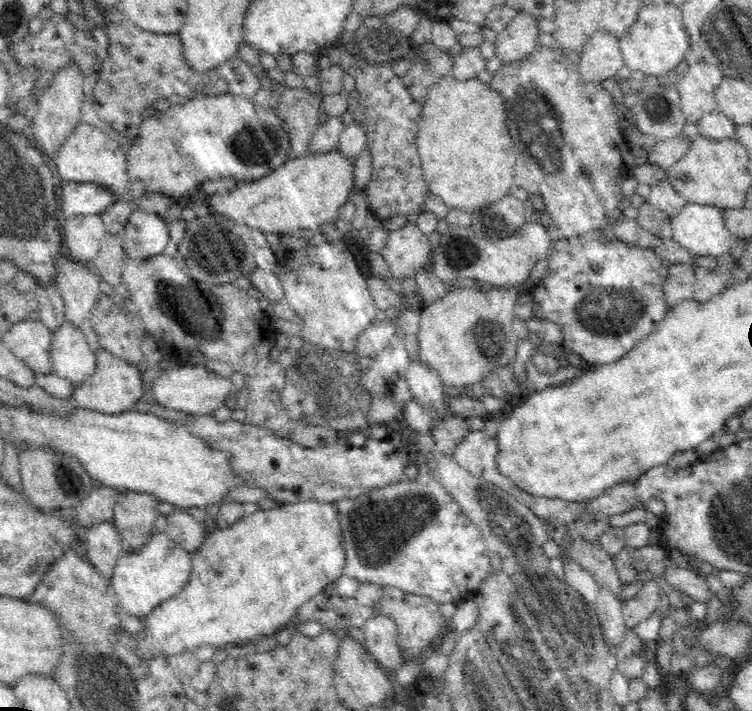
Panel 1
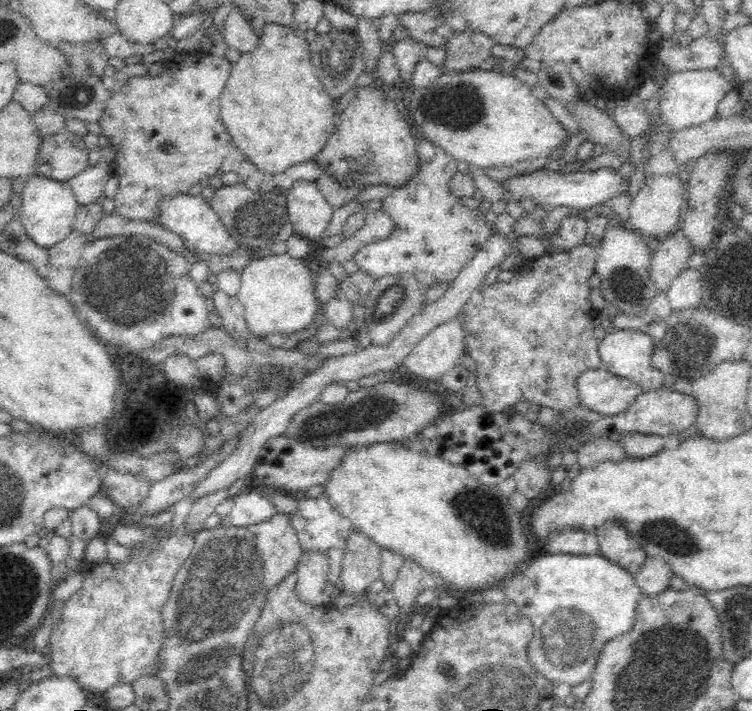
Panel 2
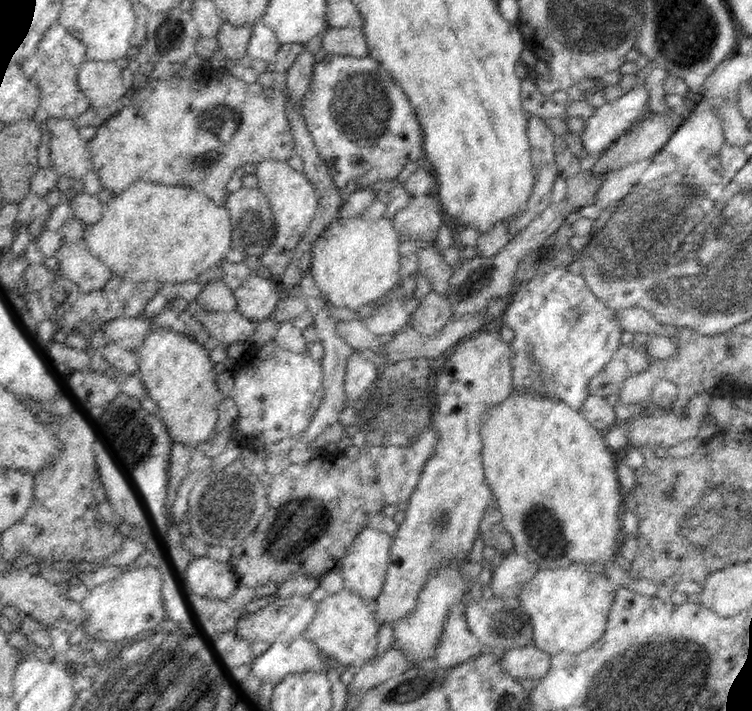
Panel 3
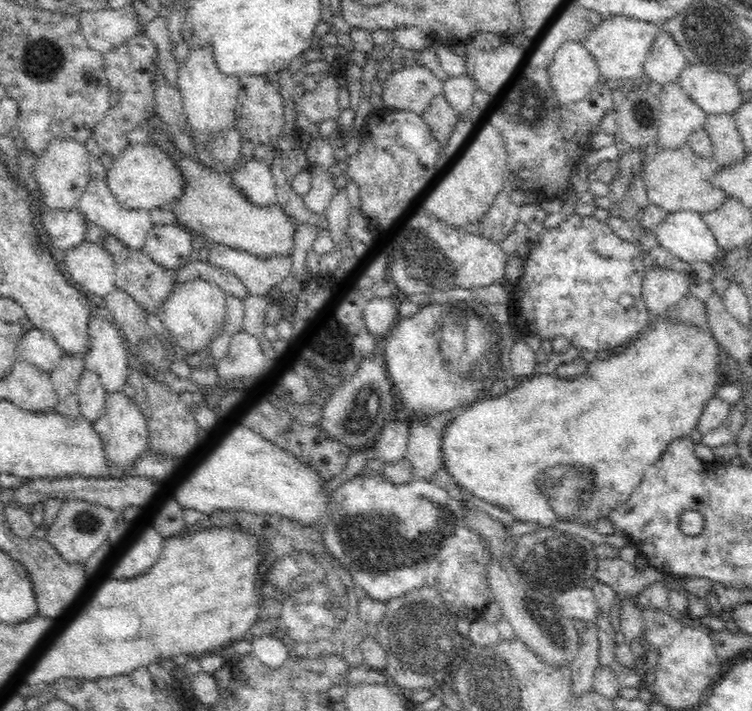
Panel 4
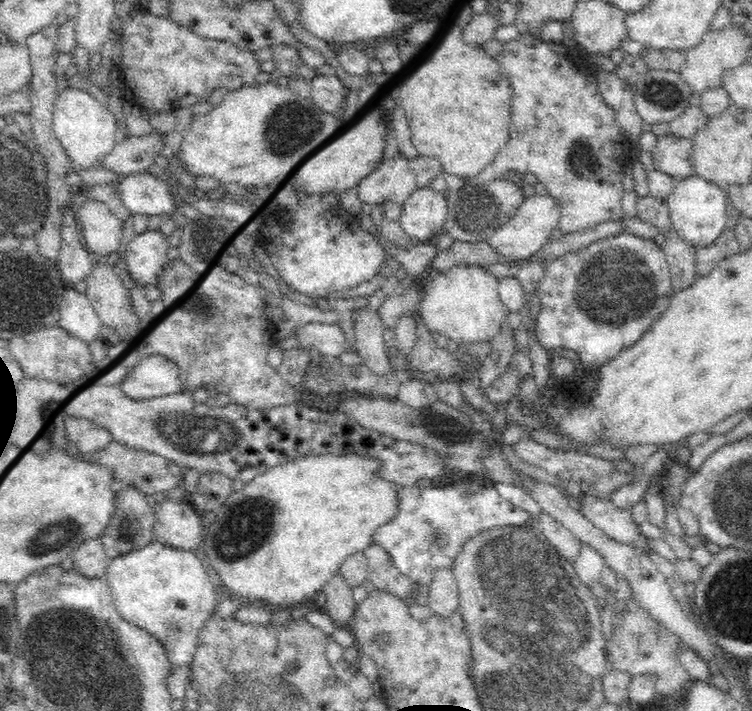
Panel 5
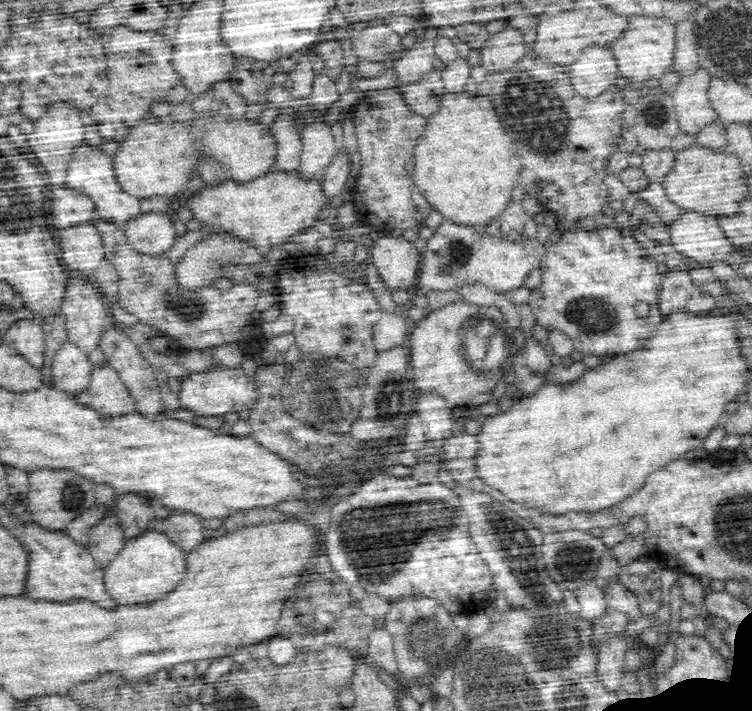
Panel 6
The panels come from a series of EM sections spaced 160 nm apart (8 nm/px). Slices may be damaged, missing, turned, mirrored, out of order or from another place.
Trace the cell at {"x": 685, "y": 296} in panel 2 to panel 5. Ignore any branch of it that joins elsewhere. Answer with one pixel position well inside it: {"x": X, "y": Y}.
{"x": 79, "y": 317}

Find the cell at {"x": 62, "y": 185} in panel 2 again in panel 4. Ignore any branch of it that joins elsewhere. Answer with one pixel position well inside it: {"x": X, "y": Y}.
{"x": 684, "y": 234}

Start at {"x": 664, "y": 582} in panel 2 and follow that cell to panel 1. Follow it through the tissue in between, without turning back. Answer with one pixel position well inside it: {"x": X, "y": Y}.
{"x": 102, "y": 546}

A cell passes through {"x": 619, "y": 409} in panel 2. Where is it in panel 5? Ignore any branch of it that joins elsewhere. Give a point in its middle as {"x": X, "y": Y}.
{"x": 152, "y": 377}

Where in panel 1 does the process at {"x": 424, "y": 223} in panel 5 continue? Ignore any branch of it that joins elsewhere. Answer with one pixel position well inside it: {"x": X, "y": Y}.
{"x": 408, "y": 249}

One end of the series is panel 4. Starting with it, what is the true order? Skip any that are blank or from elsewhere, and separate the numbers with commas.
4, 6, 1, 3, 5, 2

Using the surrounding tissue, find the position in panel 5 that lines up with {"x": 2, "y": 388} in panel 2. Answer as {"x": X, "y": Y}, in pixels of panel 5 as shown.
{"x": 744, "y": 384}

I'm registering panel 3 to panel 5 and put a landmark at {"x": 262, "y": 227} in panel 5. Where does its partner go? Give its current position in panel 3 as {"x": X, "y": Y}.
{"x": 227, "y": 448}

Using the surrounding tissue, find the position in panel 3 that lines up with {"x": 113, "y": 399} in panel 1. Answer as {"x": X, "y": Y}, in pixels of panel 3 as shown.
{"x": 367, "y": 628}

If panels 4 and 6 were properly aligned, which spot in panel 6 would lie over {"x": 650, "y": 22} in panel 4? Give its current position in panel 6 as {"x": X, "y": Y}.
{"x": 664, "y": 33}

